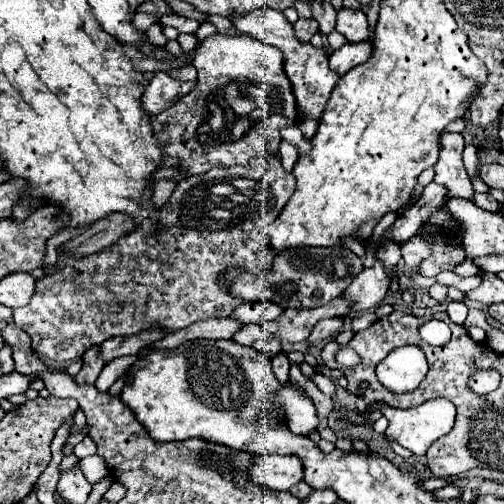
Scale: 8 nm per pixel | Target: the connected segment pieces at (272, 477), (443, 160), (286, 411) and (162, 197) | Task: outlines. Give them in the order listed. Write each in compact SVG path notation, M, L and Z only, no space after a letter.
M259 456L255 464L249 468L247 478L261 486L267 488L269 492L281 492L289 490L295 484L295 472L303 472L303 464L295 456Z
M441 133L443 150L439 152L439 160L435 164L435 184L441 184L447 190L447 200L463 198L473 202L473 188L467 172L463 168L461 152L465 148L460 133Z
M283 384L283 388L275 394L275 404L281 410L281 416L289 424L291 432L307 436L317 428L319 418L313 400L307 394L293 390L291 384Z
M157 180L155 184L153 184L153 194L155 194L155 200L157 200L157 204L159 202L167 202L169 200L169 196L171 196L171 192L175 190L175 182L171 182L171 180Z

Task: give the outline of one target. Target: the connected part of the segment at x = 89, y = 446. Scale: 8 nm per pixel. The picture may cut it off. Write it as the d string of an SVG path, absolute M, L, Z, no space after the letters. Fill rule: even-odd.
M85 436L85 438L75 446L75 456L77 456L77 458L85 458L85 456L93 456L93 454L97 454L97 446L95 446L95 442L93 442L89 436Z

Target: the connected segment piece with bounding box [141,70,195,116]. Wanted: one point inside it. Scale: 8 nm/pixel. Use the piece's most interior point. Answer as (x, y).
(163, 90)

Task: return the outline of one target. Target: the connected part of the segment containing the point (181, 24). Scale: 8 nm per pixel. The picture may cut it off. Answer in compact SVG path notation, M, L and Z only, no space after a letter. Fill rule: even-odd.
M179 14L161 16L159 22L161 22L163 26L173 26L173 28L177 28L177 30L183 32L183 34L193 34L193 32L199 28L199 22L197 22L197 20L185 18L185 16L179 16Z

